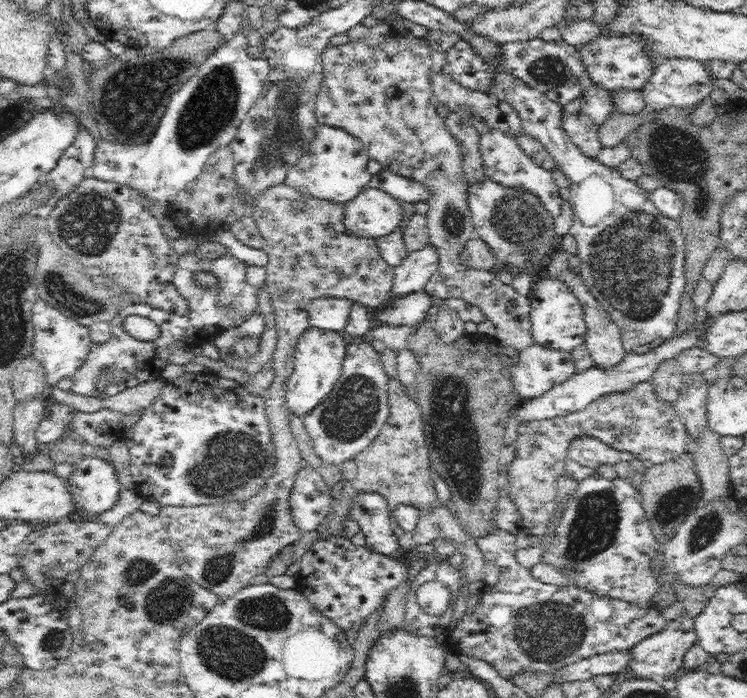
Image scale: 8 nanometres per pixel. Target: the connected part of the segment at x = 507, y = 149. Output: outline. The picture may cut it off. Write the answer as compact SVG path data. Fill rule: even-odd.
M488 128L486 132L480 132L480 136L478 136L478 151L487 181L534 194L553 219L560 214L560 204L564 197L560 196L560 192L552 183L550 171L537 166L528 158L518 147L514 137L507 135L501 128Z

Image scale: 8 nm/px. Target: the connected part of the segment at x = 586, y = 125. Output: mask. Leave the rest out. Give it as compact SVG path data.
M561 106L560 124L571 141L578 146L578 149L588 157L597 159L604 149L600 136L598 136L598 124L591 116L585 112L570 114L563 110Z

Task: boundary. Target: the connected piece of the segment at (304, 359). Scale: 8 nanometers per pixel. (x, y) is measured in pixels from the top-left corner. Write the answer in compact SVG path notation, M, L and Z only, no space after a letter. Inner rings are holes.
M309 327L300 337L295 352L292 376L286 385L285 399L288 412L304 420L310 412L319 408L326 395L334 388L340 376L342 360L348 338L337 331L325 331Z

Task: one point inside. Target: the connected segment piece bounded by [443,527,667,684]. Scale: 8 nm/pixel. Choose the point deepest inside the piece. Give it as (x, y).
(520, 625)

